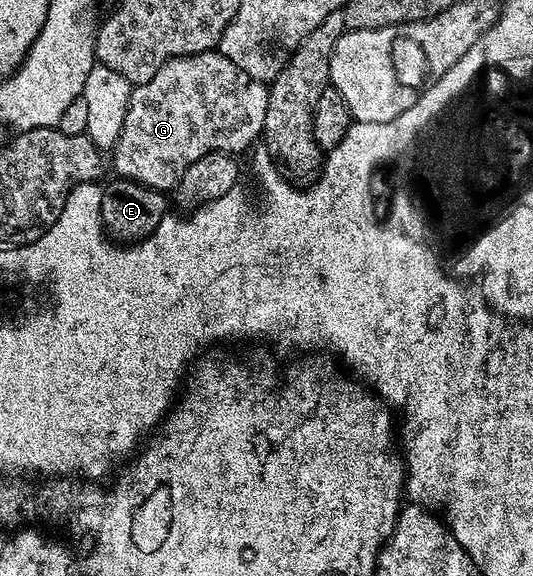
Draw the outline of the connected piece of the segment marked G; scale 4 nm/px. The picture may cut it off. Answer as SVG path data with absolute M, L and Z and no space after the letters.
M206 50L200 54L190 54L180 58L170 58L153 76L153 80L140 82L132 89L131 99L124 116L124 126L113 147L115 154L115 174L128 178L131 182L140 182L154 190L170 191L178 187L181 176L189 164L197 164L201 156L218 150L240 152L250 142L260 141L265 124L268 87L262 82L245 76L233 60L215 50Z

